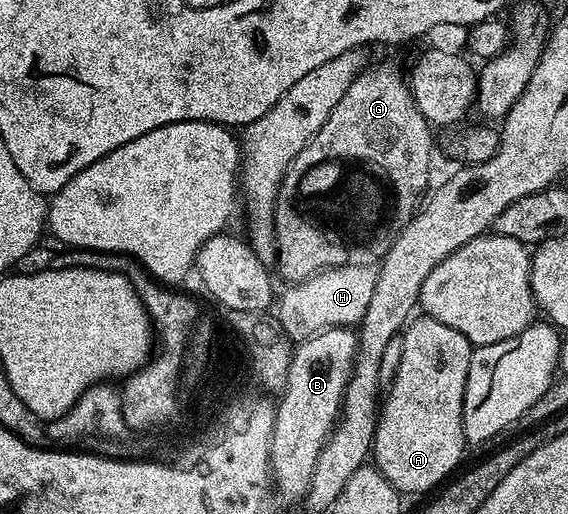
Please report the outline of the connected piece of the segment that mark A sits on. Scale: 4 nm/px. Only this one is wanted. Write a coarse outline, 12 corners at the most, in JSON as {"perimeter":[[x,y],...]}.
{"perimeter":[[421,317],[403,331],[374,466],[405,495],[466,449],[473,345]]}

